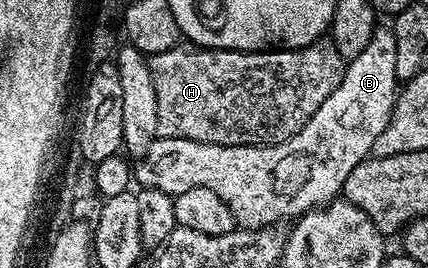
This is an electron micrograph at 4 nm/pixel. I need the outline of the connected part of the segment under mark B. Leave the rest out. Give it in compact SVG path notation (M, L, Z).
M377 27L374 35L370 39L370 43L366 43L366 51L362 51L362 55L351 58L344 66L344 78L342 83L338 83L336 90L330 95L330 99L326 99L326 103L322 103L322 107L318 107L318 111L314 111L312 118L304 124L302 131L298 131L290 139L286 139L277 145L211 145L210 143L198 143L190 139L178 139L177 137L157 137L150 149L146 151L146 155L137 158L132 167L132 175L137 186L146 189L157 189L163 193L171 193L173 195L193 189L201 185L210 191L214 191L214 195L218 195L218 199L222 199L222 203L226 203L226 207L230 207L230 211L234 215L237 226L246 229L263 229L265 227L275 226L280 223L283 217L292 216L292 219L299 219L304 214L309 213L312 209L319 209L328 204L329 201L337 200L341 196L346 179L350 175L350 171L354 171L354 167L358 167L358 163L362 163L372 153L374 147L374 139L378 139L378 135L382 135L382 131L386 131L386 127L392 118L392 108L396 105L396 95L398 92L398 82L396 80L396 56L394 43L394 35L391 28Z

